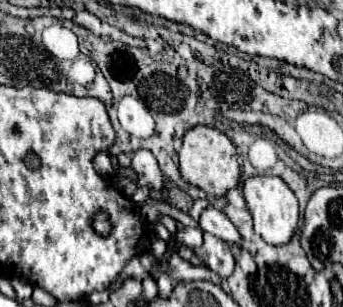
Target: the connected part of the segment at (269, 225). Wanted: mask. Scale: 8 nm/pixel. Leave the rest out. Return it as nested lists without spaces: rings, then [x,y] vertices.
[[[249,177],[243,185],[243,195],[247,207],[253,215],[255,231],[269,243],[269,245],[285,245],[297,231],[299,225],[299,201],[295,193],[287,187],[281,177]]]

